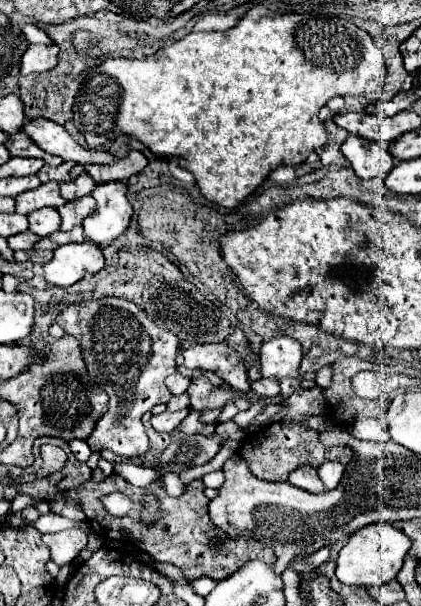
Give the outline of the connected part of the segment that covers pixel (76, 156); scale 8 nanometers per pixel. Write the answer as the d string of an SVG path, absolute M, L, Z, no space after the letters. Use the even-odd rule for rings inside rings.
M44 117L22 125L22 131L26 131L30 135L30 139L34 139L34 143L38 143L38 147L48 151L50 155L62 157L64 161L88 165L88 163L114 163L114 159L116 159L110 151L80 147L62 125L58 125L50 119L44 119Z

